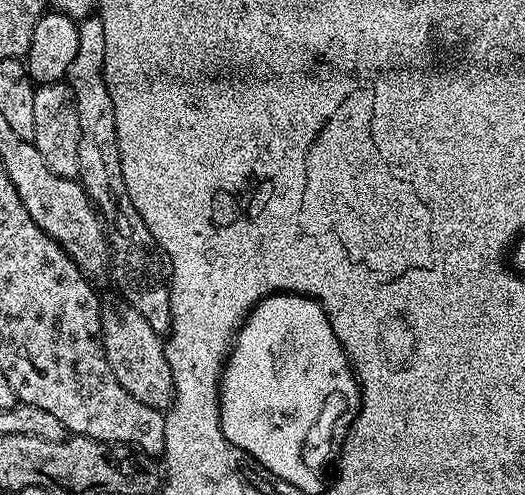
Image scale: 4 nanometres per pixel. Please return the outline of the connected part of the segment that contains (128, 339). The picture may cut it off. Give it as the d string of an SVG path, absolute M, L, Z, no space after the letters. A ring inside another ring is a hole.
M129 306L122 308L107 309L103 313L102 350L105 360L112 367L121 388L137 401L159 410L169 409L174 398L174 383L163 337Z

